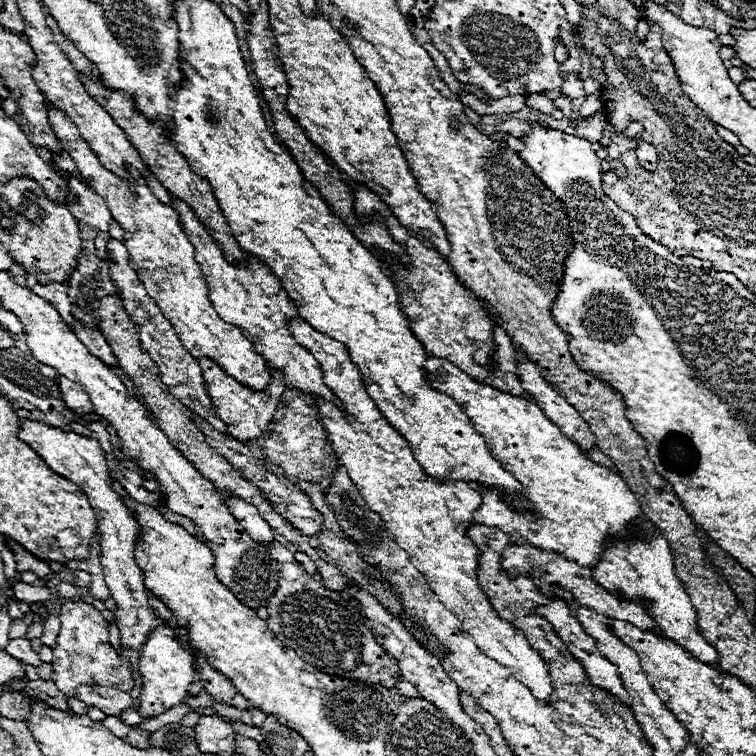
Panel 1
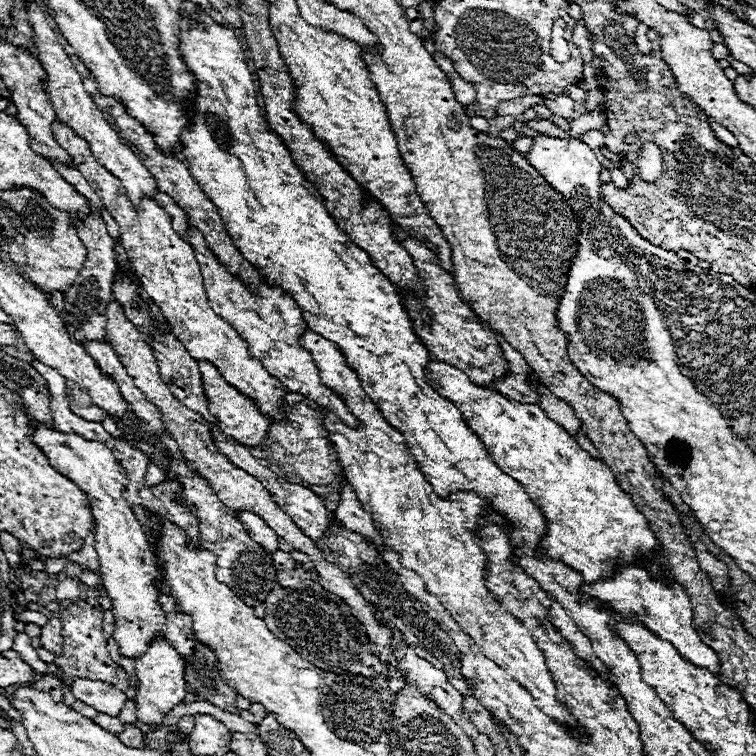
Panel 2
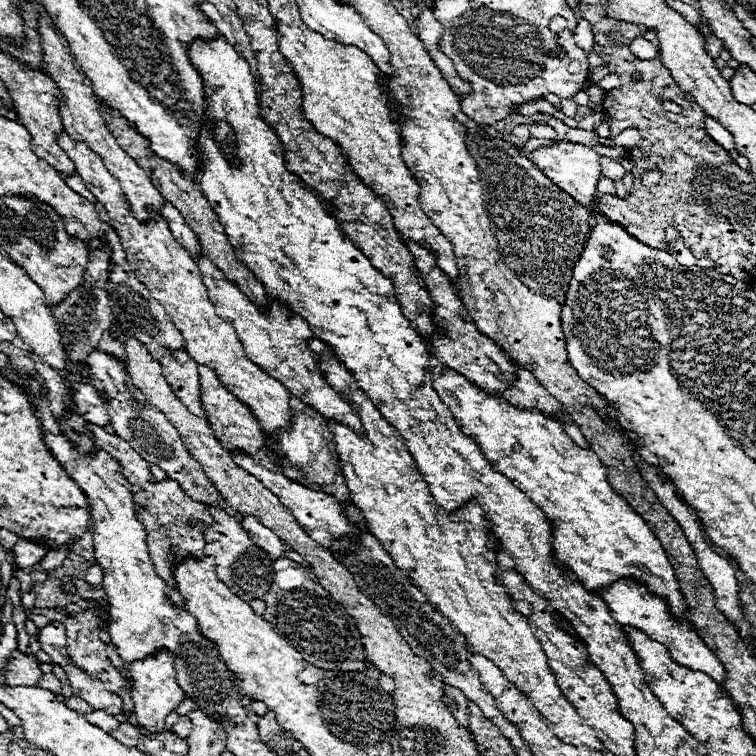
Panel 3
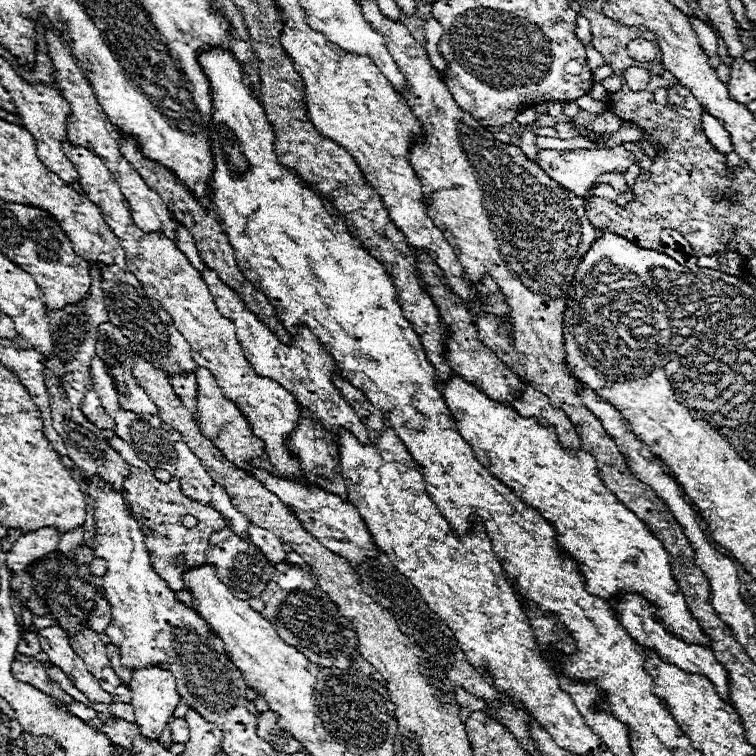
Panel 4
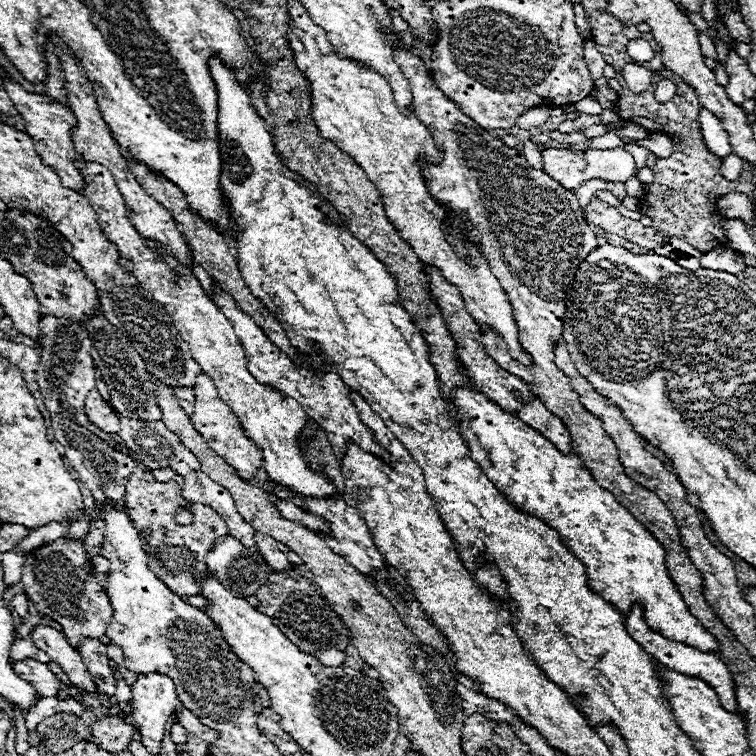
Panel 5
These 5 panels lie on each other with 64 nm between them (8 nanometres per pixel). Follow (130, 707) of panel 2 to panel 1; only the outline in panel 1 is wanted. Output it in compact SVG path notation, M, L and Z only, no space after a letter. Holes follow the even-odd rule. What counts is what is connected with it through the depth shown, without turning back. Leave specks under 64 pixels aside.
M130 708L130 710L124 710L120 716L118 716L126 726L138 726L142 724L142 716L138 714L136 708Z

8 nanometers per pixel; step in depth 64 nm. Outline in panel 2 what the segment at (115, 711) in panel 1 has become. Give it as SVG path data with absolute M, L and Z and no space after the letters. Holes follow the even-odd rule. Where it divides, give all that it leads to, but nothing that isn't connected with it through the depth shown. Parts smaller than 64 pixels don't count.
M86 678L74 680L72 694L76 696L76 700L80 700L108 716L118 716L128 700L128 696L124 692L120 692L108 684L86 680Z

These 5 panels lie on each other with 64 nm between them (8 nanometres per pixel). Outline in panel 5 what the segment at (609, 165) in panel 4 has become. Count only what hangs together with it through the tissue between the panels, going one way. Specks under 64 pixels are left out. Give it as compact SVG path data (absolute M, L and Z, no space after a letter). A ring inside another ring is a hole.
M548 148L542 152L542 162L544 162L544 172L558 180L564 188L576 190L584 182L592 178L604 179L613 182L626 182L632 176L634 169L634 158L628 154L624 148L610 148L610 150L558 150L558 148Z

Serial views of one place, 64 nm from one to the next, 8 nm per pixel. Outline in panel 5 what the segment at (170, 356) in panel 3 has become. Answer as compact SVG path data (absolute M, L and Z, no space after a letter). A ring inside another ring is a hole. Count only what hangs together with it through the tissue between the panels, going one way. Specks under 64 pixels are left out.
M174 388L174 396L178 398L180 406L186 410L188 416L192 416L194 412L194 388Z

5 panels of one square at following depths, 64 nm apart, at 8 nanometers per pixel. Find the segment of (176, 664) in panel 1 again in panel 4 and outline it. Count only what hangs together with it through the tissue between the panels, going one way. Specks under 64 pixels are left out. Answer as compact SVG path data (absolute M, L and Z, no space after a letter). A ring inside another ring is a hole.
M146 666L146 668L134 668L132 670L132 680L128 684L132 692L132 706L136 714L136 724L140 728L140 734L158 740L162 730L168 724L168 718L174 714L174 708L180 704L180 694L176 690L176 680L170 670L164 670L160 666Z

